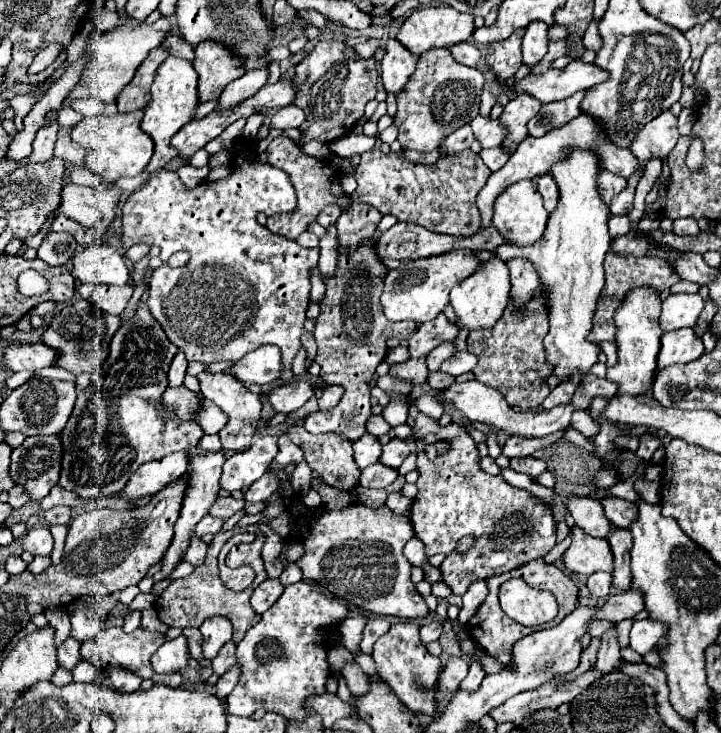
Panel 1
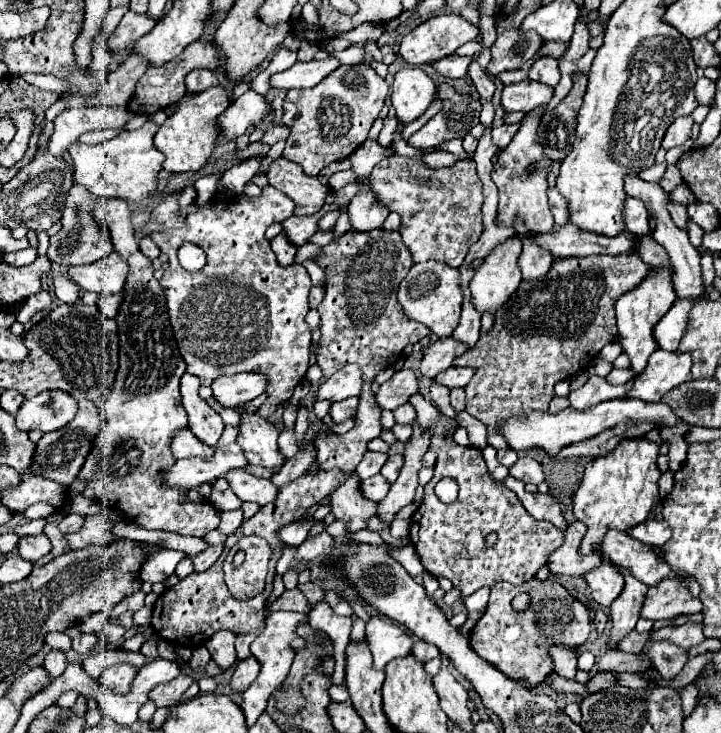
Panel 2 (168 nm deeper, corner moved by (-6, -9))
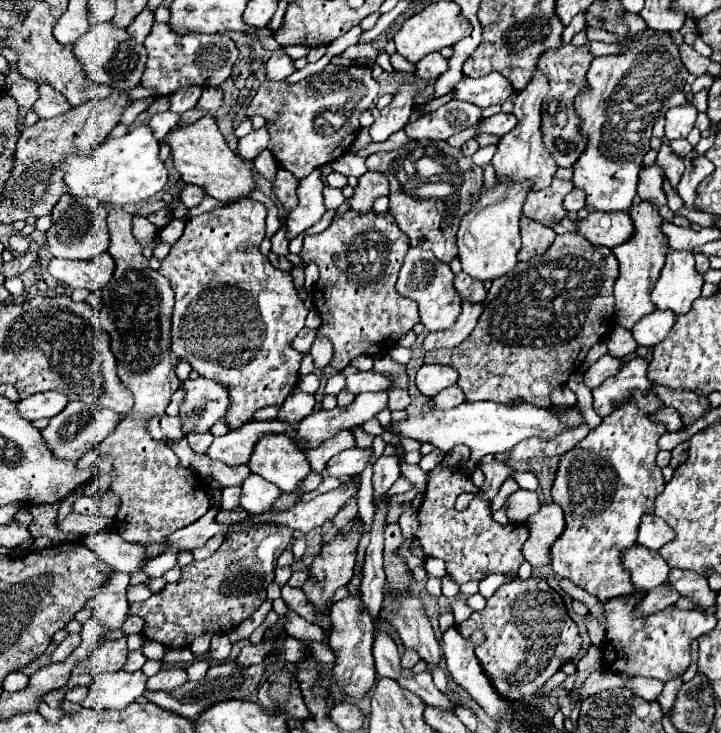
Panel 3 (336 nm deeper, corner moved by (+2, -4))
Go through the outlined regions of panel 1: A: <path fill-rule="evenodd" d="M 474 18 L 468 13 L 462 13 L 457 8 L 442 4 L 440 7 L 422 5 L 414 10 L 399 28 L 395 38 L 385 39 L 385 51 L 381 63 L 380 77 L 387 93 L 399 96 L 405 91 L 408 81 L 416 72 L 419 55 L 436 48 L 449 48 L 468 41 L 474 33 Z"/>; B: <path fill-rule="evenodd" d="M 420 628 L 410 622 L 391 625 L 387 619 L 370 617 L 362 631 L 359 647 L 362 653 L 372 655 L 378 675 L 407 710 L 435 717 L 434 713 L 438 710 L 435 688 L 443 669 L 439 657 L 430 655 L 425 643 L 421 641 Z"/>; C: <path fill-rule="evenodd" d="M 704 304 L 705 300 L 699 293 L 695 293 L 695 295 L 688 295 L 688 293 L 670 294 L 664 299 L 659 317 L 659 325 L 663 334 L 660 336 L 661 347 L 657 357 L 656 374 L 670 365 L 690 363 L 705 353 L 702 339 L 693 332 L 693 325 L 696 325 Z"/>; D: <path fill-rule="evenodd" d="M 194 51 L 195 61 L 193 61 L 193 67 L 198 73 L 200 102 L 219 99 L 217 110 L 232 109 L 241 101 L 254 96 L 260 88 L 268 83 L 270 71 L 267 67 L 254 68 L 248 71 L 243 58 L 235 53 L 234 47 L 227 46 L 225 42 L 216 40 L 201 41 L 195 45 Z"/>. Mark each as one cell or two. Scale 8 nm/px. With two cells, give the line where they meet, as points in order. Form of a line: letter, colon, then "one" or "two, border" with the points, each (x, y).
A: two, border (395, 37), (406, 47), (418, 56)
B: two, border (391, 625), (373, 645), (371, 654)
C: two, border (692, 328), (687, 326), (663, 332)
D: two, border (247, 70), (238, 78), (232, 80), (222, 90), (219, 98)

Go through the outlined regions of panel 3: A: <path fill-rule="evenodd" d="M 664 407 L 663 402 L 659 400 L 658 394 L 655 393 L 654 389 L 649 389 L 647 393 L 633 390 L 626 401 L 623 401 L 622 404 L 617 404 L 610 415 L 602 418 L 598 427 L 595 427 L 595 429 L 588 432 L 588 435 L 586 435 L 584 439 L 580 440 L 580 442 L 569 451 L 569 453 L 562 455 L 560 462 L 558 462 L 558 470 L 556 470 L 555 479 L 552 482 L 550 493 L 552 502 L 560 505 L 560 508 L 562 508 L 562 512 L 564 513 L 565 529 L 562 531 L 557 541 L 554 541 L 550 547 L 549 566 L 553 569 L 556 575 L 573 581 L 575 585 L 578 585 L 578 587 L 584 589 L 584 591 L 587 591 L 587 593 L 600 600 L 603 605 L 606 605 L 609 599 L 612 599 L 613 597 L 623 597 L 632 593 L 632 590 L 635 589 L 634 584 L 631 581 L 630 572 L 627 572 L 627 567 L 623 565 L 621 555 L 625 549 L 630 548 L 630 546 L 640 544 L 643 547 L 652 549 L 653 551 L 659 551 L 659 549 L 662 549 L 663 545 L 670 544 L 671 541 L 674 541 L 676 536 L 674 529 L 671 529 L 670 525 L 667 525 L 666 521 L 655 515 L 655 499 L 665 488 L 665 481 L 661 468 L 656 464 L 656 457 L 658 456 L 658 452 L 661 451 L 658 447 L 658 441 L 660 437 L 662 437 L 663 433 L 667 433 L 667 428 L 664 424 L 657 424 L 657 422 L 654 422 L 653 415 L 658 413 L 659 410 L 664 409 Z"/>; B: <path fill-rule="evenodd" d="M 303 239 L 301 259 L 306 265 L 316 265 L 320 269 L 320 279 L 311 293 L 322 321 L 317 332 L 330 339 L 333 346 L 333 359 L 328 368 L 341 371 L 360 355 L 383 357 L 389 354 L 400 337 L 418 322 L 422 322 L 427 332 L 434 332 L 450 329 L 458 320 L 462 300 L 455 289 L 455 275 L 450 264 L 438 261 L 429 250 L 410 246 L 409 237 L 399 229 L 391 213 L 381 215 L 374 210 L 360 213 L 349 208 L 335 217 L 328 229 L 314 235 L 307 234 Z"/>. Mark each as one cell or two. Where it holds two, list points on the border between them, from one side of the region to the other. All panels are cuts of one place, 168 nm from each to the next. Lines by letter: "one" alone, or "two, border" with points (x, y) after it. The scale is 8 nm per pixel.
A: two, border (654, 514), (646, 513), (640, 519), (636, 538), (637, 543)
B: two, border (411, 246), (407, 250), (398, 271), (395, 288), (403, 296), (417, 304), (420, 321)

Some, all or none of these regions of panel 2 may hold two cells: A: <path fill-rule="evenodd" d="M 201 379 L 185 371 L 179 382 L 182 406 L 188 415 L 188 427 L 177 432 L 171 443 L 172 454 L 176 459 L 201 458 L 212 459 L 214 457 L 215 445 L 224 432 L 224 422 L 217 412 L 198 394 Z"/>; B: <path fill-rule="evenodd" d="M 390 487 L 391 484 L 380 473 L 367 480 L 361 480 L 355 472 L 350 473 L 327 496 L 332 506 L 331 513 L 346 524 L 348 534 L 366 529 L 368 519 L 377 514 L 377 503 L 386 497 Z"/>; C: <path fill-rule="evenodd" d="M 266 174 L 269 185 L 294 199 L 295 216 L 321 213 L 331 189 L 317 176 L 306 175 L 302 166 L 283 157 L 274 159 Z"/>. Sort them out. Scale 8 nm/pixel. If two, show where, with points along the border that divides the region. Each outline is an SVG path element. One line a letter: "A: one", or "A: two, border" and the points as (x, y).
A: two, border (188, 426), (189, 431), (195, 437), (214, 447)
B: two, border (361, 480), (359, 482), (361, 492), (376, 503)
C: one

